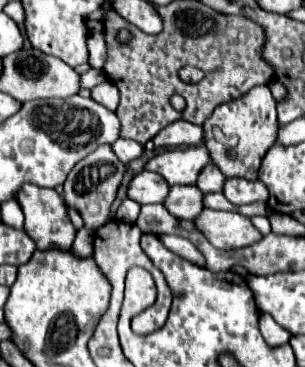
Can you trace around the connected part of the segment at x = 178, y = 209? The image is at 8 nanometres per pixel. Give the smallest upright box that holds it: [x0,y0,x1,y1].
[162,186,202,220]

